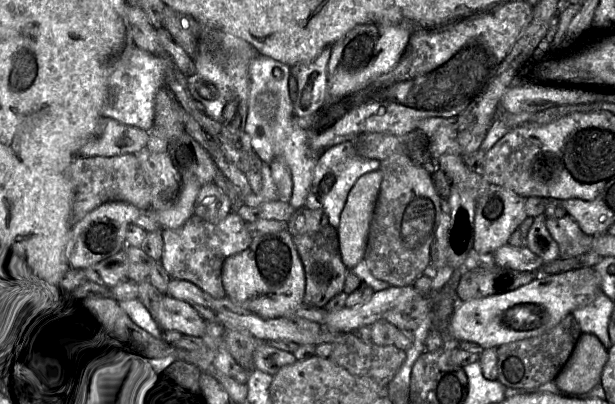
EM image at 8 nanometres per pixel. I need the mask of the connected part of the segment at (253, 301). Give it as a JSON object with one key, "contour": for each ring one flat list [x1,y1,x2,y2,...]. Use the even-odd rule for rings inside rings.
{"contour":[[287,229,253,238,244,251,225,259,222,266,221,281,225,297,262,319,289,317,293,310,303,304,305,293,305,273,299,253,293,243,293,236]]}

